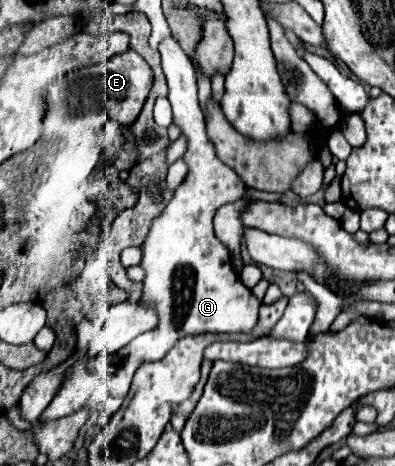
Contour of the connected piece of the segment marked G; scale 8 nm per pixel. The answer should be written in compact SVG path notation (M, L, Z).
M174 39L162 41L160 53L162 69L168 81L168 99L172 103L174 125L188 143L182 157L188 165L188 175L178 185L164 211L152 219L148 237L142 245L140 267L144 269L144 289L140 301L156 311L158 325L132 339L124 347L126 353L112 353L106 359L106 365L98 365L94 359L86 365L88 373L98 373L100 381L110 387L112 397L122 397L122 393L126 397L134 371L142 363L160 361L160 357L164 357L164 353L168 353L168 349L172 349L172 345L184 337L200 333L250 333L258 325L260 301L238 279L228 249L218 241L212 229L216 207L238 201L244 195L244 183L234 169L216 157L214 147L206 137L204 113L198 105L198 87L192 61Z

